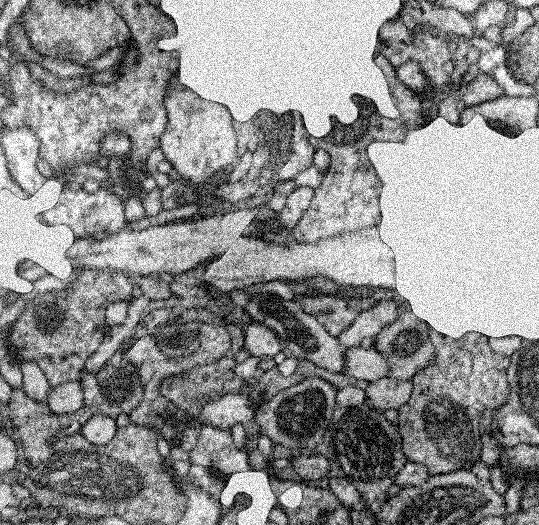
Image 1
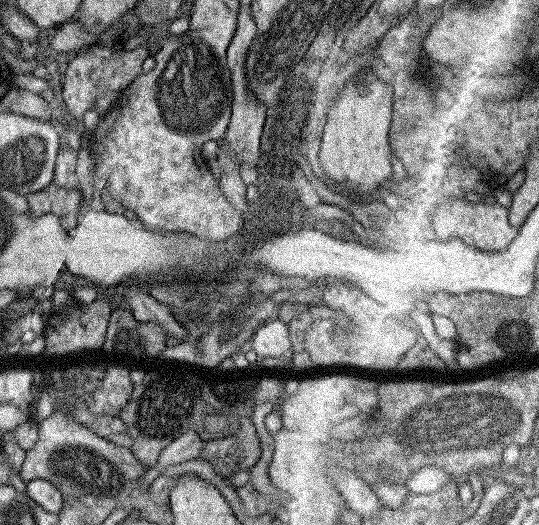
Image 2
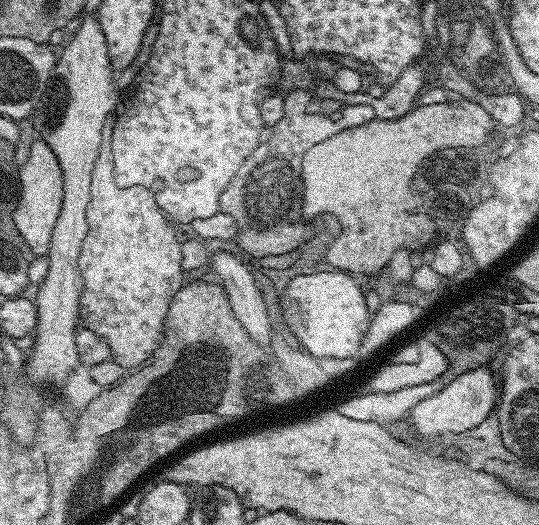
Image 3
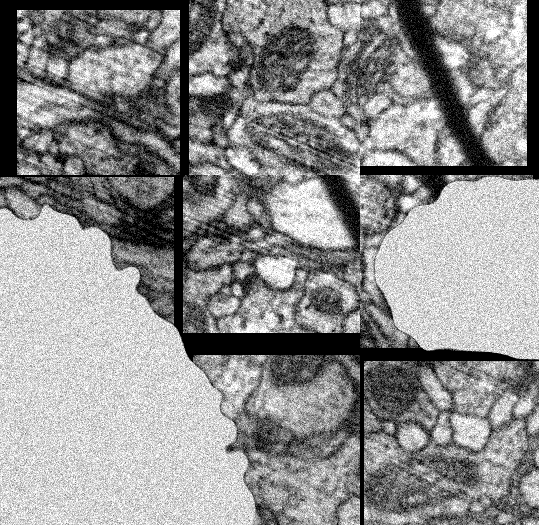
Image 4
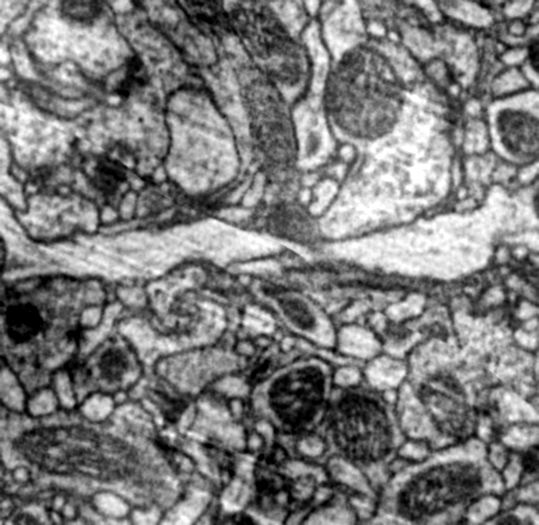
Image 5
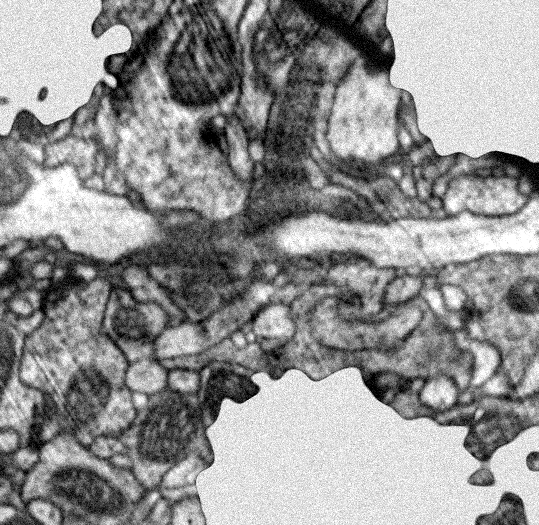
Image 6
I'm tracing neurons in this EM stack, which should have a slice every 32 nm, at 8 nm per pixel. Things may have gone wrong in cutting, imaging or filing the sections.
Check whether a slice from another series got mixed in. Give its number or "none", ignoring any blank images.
3

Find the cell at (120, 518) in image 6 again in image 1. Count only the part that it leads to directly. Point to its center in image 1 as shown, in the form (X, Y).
(431, 521)

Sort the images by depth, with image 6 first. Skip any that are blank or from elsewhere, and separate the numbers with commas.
6, 2, 5, 1, 4

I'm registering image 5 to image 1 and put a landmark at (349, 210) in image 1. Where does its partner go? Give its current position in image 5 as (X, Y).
(375, 205)

